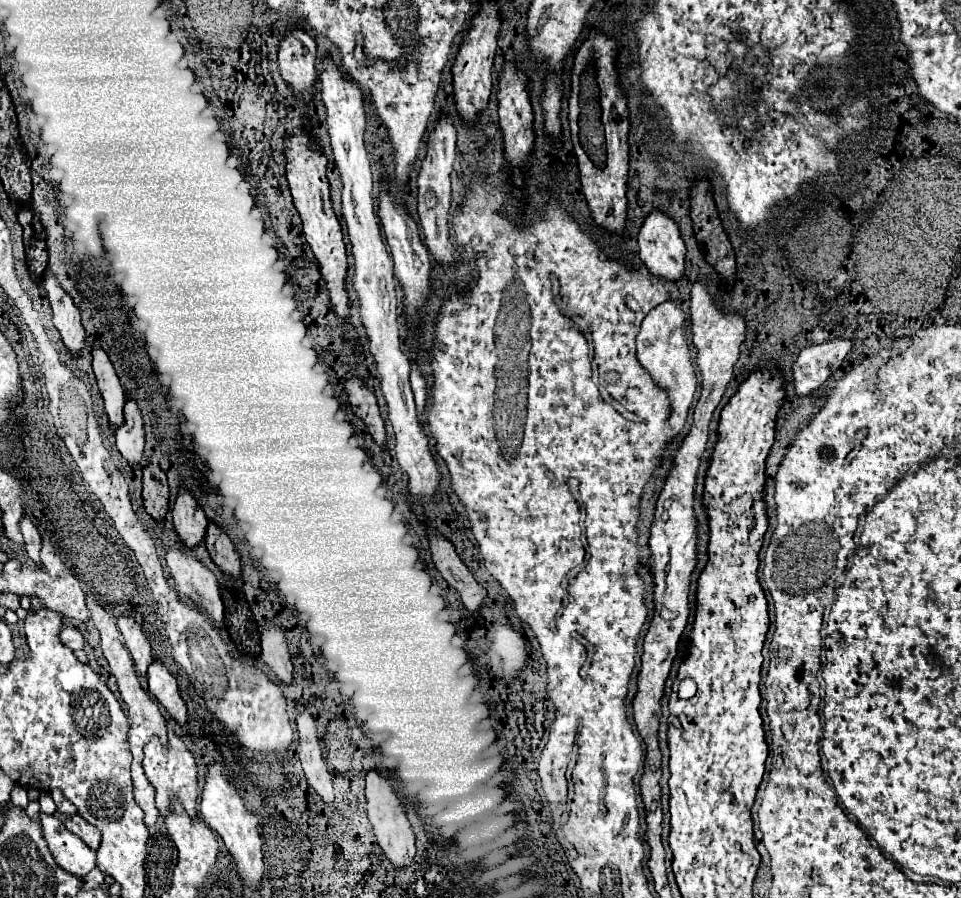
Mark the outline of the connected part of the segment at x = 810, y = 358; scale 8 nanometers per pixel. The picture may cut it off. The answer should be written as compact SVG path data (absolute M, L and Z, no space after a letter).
M845 338L803 348L797 362L793 364L793 376L795 376L795 388L797 388L795 392L809 394L817 390L843 364L851 348L853 348L853 342Z

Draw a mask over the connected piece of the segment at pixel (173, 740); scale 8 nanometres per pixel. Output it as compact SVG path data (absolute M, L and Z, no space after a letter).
M169 720L169 740L167 746L163 746L159 742L159 738L153 738L147 746L145 746L145 760L143 760L143 770L145 776L149 778L149 782L155 786L155 802L157 808L161 812L161 816L165 816L169 812L171 806L171 796L179 798L179 802L183 804L183 808L187 810L187 814L191 818L197 818L197 796L199 796L199 788L197 788L197 766L195 766L195 758L189 752L189 748L185 746L185 742L181 740L179 734L175 734L173 730L173 722Z

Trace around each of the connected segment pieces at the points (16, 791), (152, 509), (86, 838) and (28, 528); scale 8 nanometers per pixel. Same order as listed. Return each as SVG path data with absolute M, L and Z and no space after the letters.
M15 786L13 788L13 794L11 794L11 804L15 804L15 806L21 806L21 808L27 808L27 790L23 788L23 786Z
M145 462L143 466L143 500L145 510L155 520L165 518L169 508L169 488L167 488L167 476L159 468L159 464Z
M79 814L67 818L67 820L65 820L65 828L67 828L69 832L73 832L75 836L79 836L89 848L93 848L93 850L99 848L101 832L99 832L95 826L91 826L89 822L85 822L83 818L79 818Z
M23 516L23 518L21 518L19 528L21 528L23 540L25 540L25 550L27 550L27 554L31 556L31 560L37 564L37 562L39 562L39 550L41 550L39 530L37 530L37 526L31 522L29 516Z

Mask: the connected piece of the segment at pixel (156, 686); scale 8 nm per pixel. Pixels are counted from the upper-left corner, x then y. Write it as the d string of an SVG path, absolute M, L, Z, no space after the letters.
M155 660L147 670L147 678L149 678L149 692L169 712L169 716L177 720L177 724L187 728L187 708L179 696L177 680L171 676L171 672L159 660Z

